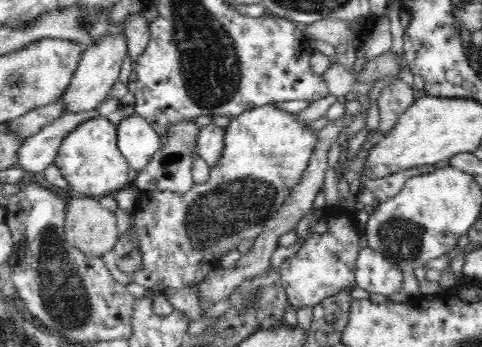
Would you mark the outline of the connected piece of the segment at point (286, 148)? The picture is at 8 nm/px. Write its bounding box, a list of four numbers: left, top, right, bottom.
[101,104,316,289]

